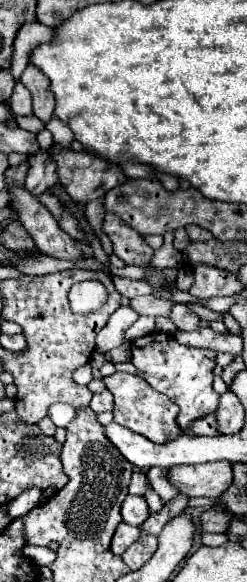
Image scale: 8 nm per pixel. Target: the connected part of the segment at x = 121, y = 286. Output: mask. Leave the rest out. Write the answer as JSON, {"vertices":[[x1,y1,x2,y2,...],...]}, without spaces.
{"vertices":[[112,277,116,291,122,293,122,297,134,299,138,295,150,295,152,287,146,281,134,281,134,279,124,279,124,277]]}

